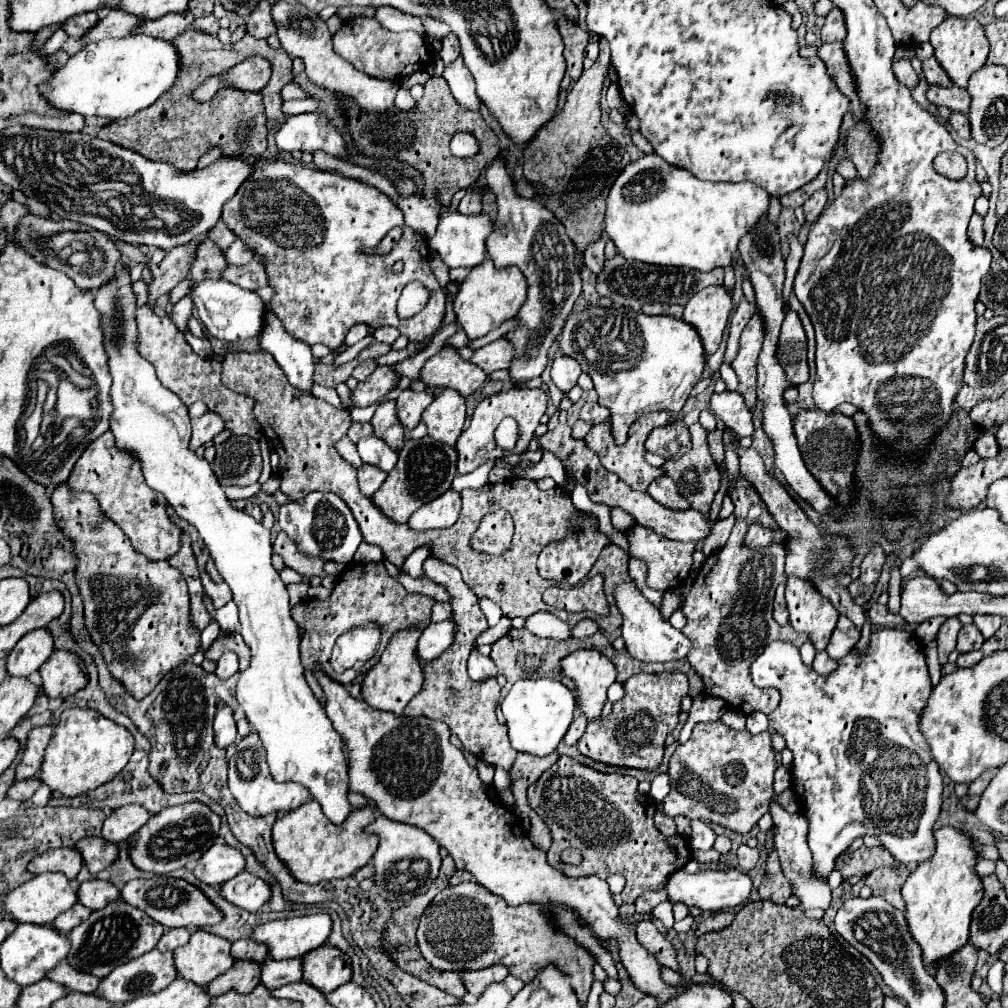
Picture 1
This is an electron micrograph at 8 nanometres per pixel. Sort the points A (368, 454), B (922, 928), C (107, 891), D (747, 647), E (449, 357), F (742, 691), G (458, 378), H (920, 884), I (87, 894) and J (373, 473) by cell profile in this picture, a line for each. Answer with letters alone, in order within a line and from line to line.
A
B H
C I
D F
E G
J

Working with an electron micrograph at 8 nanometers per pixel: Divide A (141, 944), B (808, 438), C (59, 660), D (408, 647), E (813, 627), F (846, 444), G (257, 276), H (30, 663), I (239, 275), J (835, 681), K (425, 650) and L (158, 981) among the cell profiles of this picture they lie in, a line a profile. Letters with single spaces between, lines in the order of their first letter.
A
B F
C
D
E
G I
H
J
K
L

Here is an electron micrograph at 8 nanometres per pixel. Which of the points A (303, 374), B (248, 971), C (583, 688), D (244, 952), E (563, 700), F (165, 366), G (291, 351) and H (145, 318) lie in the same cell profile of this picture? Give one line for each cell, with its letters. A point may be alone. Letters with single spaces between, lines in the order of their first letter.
A G
B
C
D
E
F H

